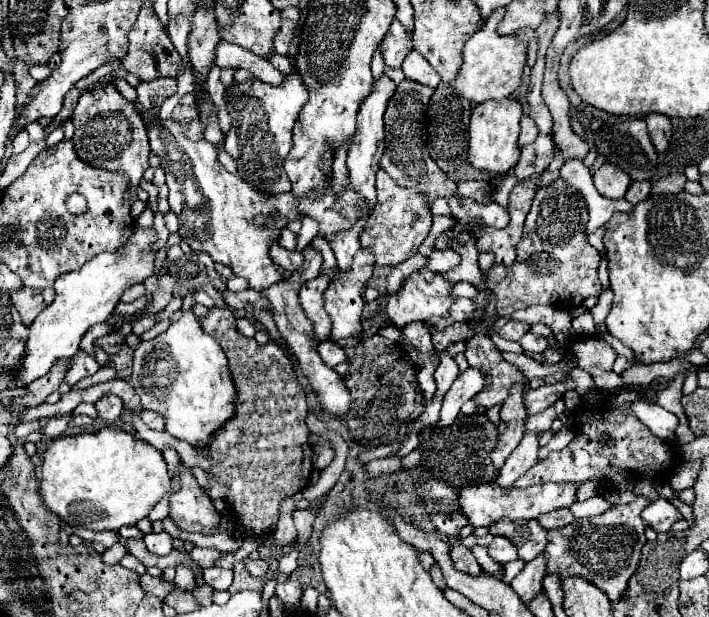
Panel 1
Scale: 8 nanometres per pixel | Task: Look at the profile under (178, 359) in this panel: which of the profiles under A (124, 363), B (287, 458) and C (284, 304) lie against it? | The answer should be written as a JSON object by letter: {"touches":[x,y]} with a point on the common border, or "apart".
{"A":{"touches":[132,365]},"B":{"touches":[230,374]},"C":"apart"}

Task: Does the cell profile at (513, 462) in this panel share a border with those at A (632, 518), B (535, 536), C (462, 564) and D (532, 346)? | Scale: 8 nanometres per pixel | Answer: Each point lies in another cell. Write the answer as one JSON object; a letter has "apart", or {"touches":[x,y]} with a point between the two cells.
{"A":"apart","B":"apart","C":"apart","D":"apart"}

